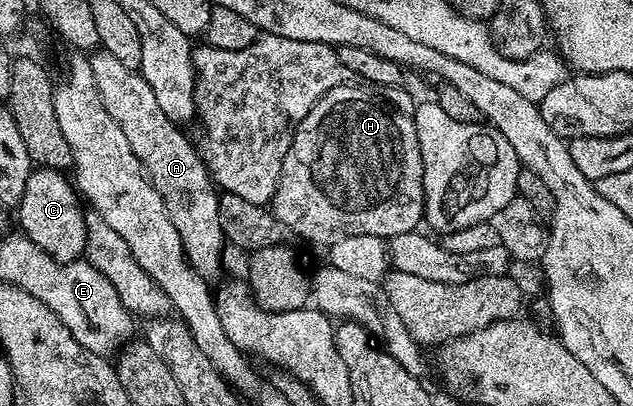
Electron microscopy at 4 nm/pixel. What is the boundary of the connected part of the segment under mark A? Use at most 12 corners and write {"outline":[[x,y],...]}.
{"outline":[[101,47],[93,83],[204,279],[225,246],[196,142]]}

